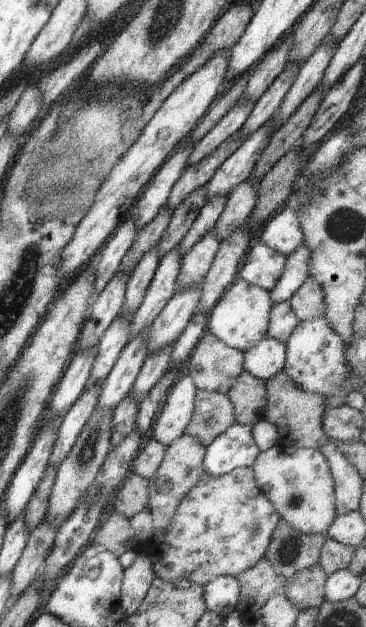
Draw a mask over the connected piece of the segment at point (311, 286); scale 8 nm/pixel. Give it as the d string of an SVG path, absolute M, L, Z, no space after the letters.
M308 275L306 282L302 283L289 301L296 318L299 321L307 321L314 318L325 318L326 303L324 300L322 287L314 282L311 275Z

